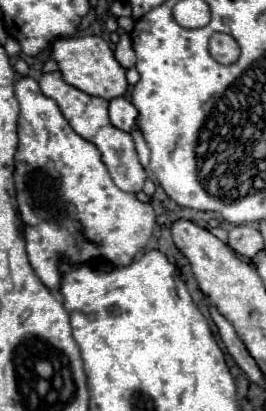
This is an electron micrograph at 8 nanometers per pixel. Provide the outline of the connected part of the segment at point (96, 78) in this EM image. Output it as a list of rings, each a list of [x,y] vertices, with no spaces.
[[[72,36],[72,38],[58,38],[52,46],[52,58],[58,62],[58,70],[62,72],[62,78],[72,84],[74,88],[90,94],[100,96],[104,100],[114,100],[126,94],[128,80],[126,70],[120,66],[120,62],[114,58],[114,52],[110,50],[108,42],[100,36]]]

